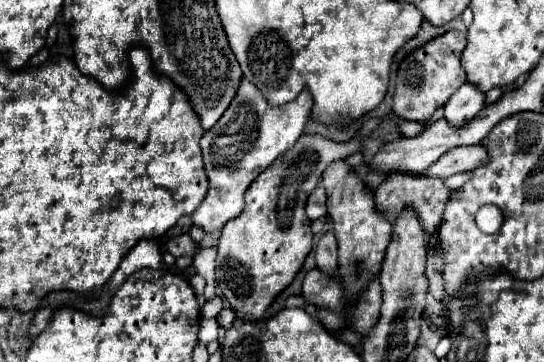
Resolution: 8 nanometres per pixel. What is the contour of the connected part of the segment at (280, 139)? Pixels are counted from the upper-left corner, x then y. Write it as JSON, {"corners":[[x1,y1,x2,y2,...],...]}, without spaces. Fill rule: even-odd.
{"corners":[[241,81,241,87,229,105,229,111,217,121,213,129,209,129,201,139,201,151,205,161,205,171,209,177,209,191,203,203,191,215,193,225,201,227,205,233,221,231,223,225,241,215,245,207,245,191,257,179,259,171,265,171,279,155,289,151,303,133,305,123,309,121,313,99,309,91,301,91,301,95,281,107,269,107,265,97,249,83]]}

